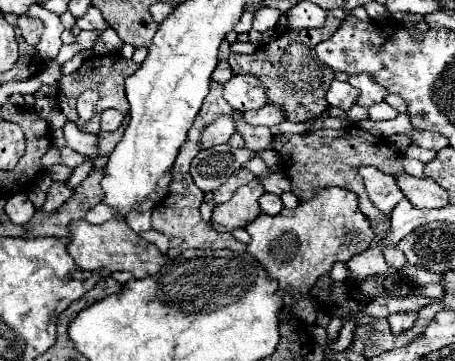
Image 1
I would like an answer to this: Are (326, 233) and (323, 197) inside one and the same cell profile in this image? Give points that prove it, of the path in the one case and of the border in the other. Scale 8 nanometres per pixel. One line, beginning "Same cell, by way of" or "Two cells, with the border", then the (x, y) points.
Same cell, by way of (326, 215)

